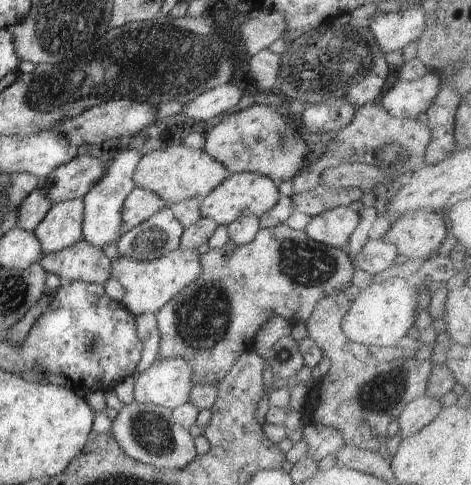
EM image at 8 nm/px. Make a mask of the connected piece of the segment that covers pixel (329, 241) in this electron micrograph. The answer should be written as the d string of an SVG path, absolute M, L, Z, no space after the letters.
M334 207L312 217L304 228L311 239L325 246L343 248L359 224L359 213L349 207Z

